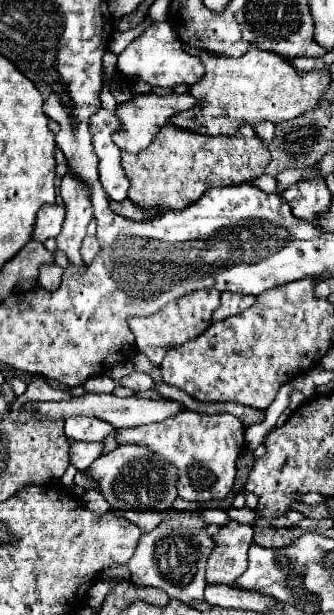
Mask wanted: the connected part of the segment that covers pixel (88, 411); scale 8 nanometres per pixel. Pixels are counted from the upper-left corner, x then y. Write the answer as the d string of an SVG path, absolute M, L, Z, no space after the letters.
M86 394L82 398L72 398L70 402L38 402L38 414L46 418L70 418L76 414L86 414L86 416L96 416L106 422L110 422L114 428L134 428L142 424L154 424L162 422L166 418L172 418L174 414L180 414L184 408L182 402L174 400L152 400L152 398L140 398L140 396L130 396L130 398L118 398L114 394Z

